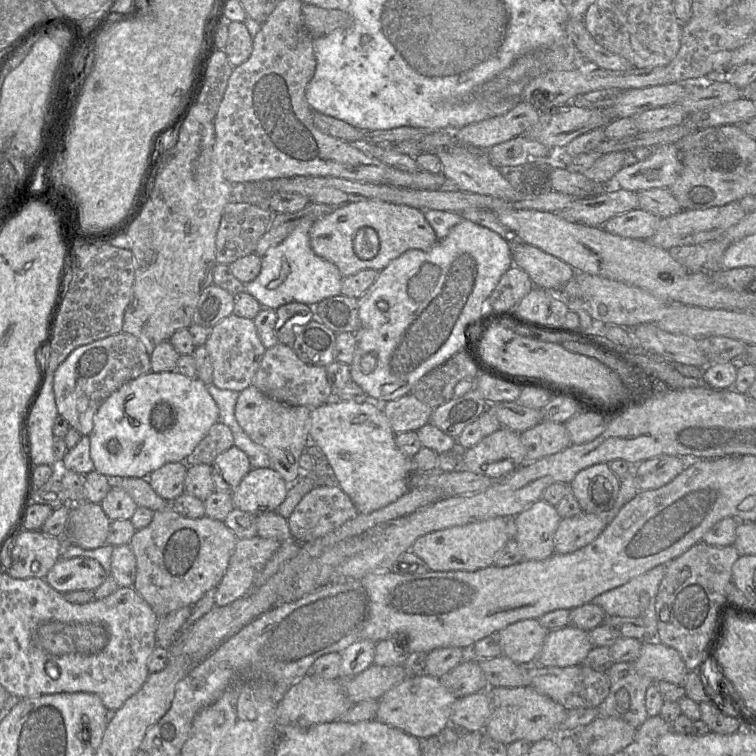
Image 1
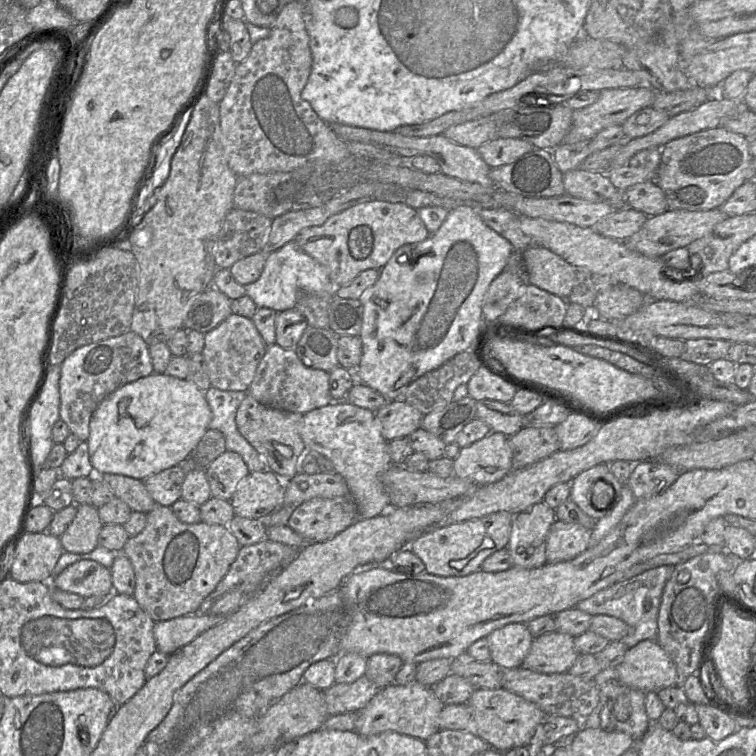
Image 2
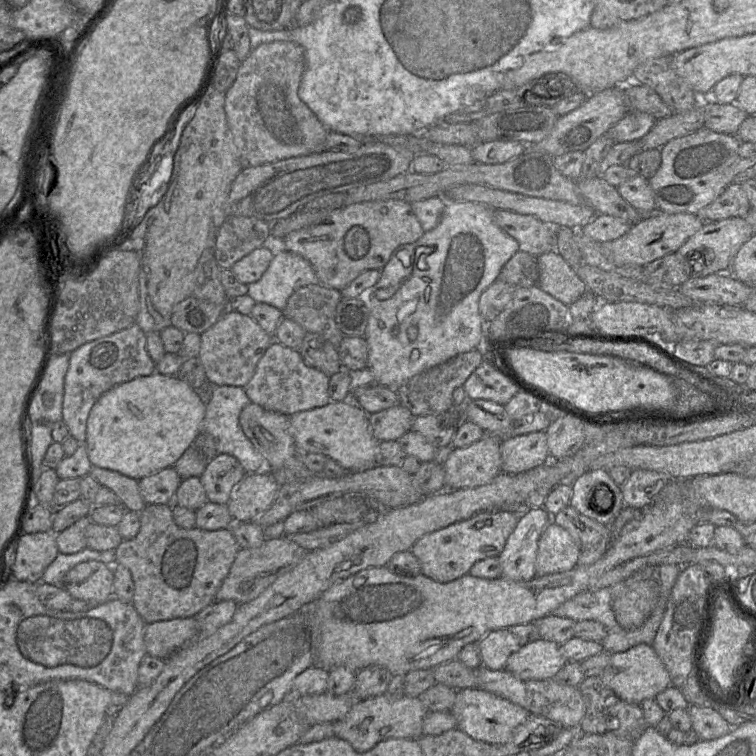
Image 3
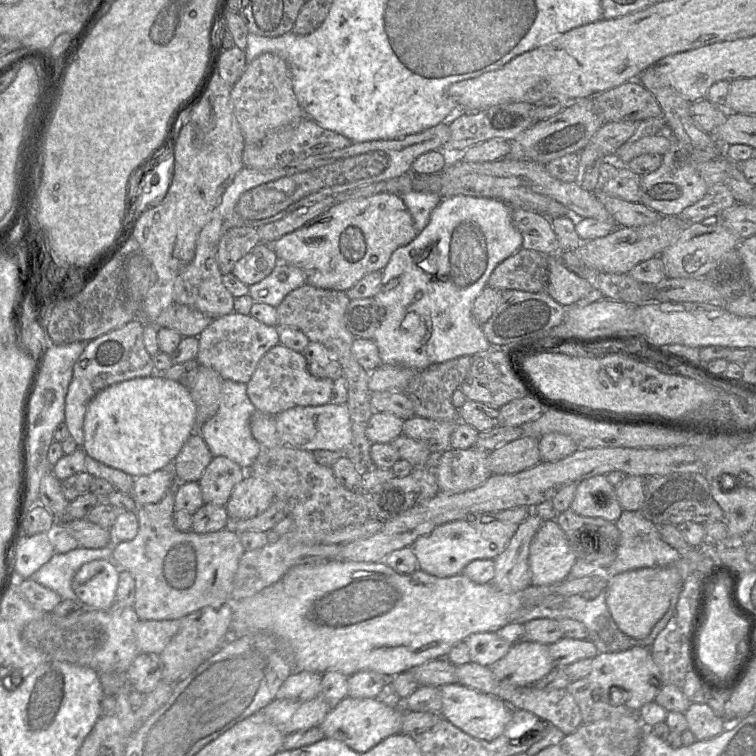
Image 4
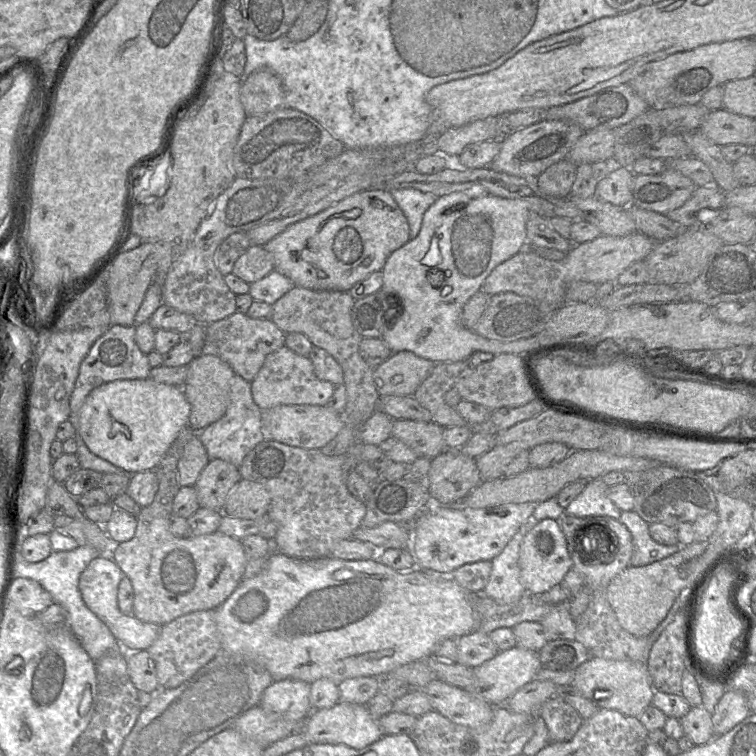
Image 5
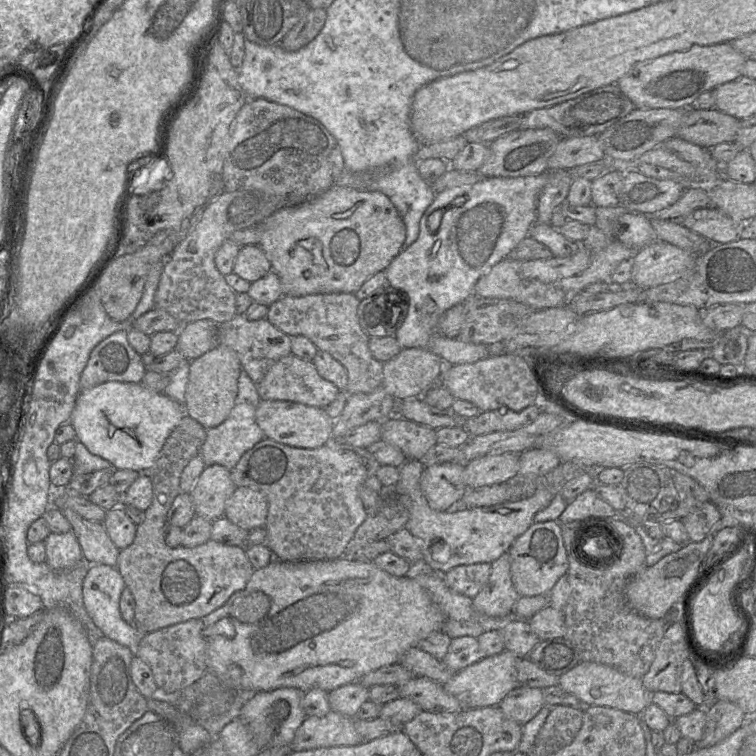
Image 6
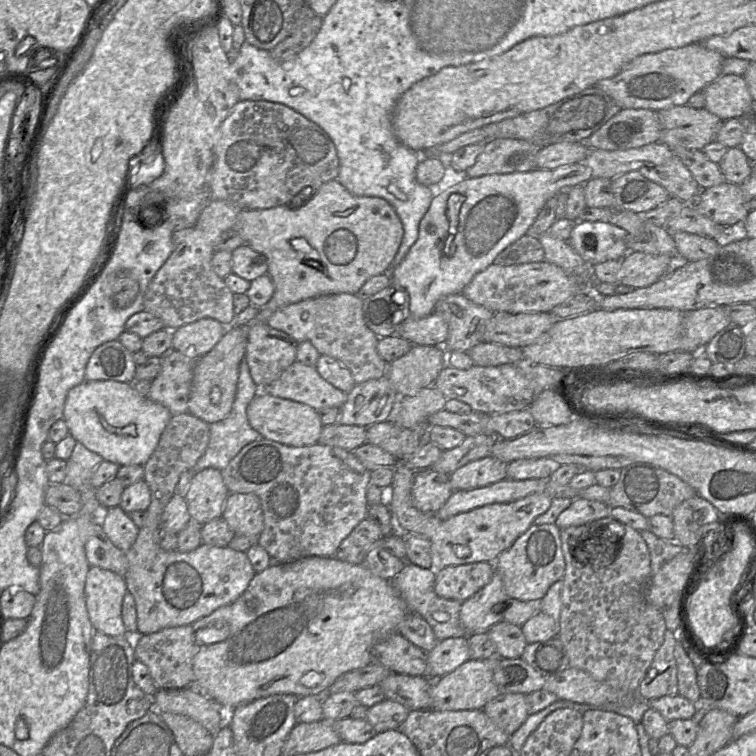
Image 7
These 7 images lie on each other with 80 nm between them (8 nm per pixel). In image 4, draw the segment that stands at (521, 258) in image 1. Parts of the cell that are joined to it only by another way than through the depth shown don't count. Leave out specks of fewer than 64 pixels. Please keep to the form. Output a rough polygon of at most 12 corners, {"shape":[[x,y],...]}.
{"shape":[[547,255],[546,292],[564,307],[593,289],[555,255]]}

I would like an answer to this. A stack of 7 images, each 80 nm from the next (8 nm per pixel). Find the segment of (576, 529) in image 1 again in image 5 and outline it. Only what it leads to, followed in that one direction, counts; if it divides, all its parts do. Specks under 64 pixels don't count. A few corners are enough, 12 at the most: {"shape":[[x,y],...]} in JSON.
{"shape":[[557,520],[531,526],[518,565],[529,595],[561,583],[573,561]]}

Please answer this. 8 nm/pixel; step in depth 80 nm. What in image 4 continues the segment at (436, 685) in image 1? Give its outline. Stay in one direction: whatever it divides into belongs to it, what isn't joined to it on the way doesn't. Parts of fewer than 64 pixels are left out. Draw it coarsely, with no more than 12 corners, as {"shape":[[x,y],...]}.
{"shape":[[346,697],[318,726],[364,753],[401,733],[404,710]]}

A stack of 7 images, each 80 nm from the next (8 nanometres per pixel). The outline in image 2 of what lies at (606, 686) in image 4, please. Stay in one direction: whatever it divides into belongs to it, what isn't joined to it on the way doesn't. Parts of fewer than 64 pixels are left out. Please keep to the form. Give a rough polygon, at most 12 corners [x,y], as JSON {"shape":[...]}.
{"shape":[[656,640],[629,648],[619,679],[644,693],[681,685]]}

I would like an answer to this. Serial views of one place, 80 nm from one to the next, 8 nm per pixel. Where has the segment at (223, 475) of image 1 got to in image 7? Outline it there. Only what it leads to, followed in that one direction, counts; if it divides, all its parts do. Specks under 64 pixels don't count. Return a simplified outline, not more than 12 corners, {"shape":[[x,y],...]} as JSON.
{"shape":[[220,470],[195,473],[184,494],[192,521],[222,517],[229,494]]}

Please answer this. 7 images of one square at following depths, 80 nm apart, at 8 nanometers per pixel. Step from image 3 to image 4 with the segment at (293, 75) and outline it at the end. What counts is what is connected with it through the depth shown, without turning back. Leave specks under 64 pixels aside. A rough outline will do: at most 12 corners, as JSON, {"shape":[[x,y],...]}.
{"shape":[[247,64],[230,98],[245,143],[305,116],[288,64]]}

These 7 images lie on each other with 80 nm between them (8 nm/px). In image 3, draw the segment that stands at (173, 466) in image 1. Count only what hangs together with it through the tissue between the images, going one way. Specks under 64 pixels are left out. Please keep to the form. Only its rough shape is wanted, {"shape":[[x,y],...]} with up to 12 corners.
{"shape":[[169,467],[140,479],[146,505],[172,504],[181,481]]}

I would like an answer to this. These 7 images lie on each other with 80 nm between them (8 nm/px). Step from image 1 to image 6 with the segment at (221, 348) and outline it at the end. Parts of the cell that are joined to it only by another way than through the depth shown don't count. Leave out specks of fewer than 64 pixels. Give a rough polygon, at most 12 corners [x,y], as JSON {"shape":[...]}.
{"shape":[[266,317],[218,324],[217,343],[237,353],[256,384],[291,353],[291,337]]}

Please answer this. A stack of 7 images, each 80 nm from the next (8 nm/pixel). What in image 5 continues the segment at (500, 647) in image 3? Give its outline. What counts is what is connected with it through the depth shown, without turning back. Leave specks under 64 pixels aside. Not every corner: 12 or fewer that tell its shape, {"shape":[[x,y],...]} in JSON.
{"shape":[[488,634],[457,639],[459,664],[475,668],[499,650]]}

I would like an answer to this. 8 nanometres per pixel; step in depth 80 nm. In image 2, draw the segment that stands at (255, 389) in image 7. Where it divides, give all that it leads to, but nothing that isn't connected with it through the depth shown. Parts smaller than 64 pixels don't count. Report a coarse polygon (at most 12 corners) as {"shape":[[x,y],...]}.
{"shape":[[210,386],[209,429],[224,435],[226,450],[238,453],[249,472],[268,469],[237,428],[236,412],[247,392]]}

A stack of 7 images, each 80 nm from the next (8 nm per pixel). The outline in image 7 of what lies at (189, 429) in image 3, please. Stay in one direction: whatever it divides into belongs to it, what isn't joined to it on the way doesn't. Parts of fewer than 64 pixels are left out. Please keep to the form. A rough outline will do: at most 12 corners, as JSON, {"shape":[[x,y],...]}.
{"shape":[[132,383],[67,394],[69,434],[104,460],[144,466],[172,414]]}

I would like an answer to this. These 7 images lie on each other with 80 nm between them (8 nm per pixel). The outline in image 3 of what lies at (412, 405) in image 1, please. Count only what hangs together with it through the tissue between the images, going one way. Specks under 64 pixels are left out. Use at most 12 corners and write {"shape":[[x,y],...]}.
{"shape":[[403,405],[369,414],[373,436],[398,440],[415,416]]}

